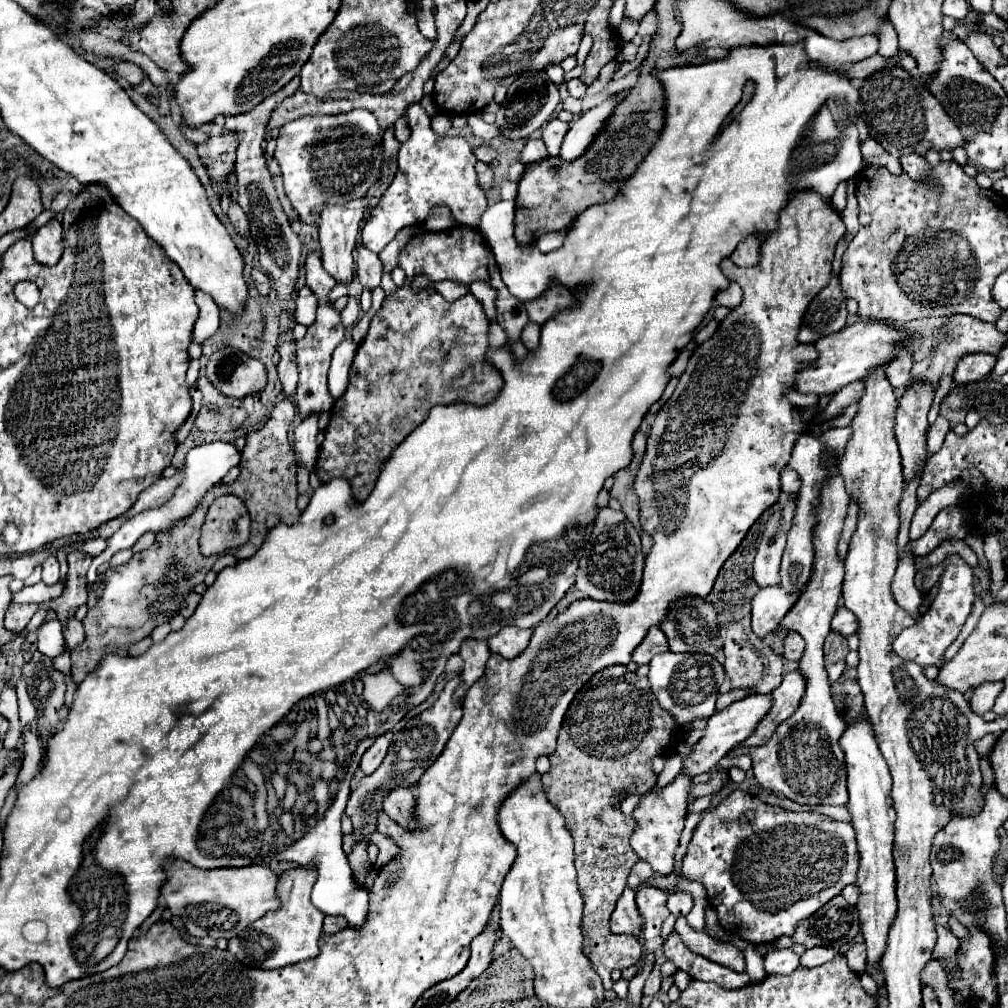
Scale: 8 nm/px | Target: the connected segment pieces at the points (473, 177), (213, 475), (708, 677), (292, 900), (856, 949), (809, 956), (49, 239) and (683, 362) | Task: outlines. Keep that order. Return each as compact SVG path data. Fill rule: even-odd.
M413 103L407 109L407 119L411 137L399 149L399 171L361 229L361 241L373 253L381 253L403 227L423 225L435 207L447 207L451 215L467 227L477 227L483 211L487 209L485 193L477 185L477 159L471 145L463 137L437 137L431 129L429 115L419 103Z
M215 441L215 443L207 443L207 445L199 445L199 447L193 447L189 453L187 453L187 459L185 459L185 465L183 465L183 483L181 487L175 491L175 495L161 507L157 509L151 509L151 511L143 511L131 519L127 519L119 531L115 531L109 539L107 539L107 547L101 555L97 555L93 559L88 572L87 572L87 581L89 584L93 584L97 580L97 569L101 563L109 561L111 555L115 555L119 549L129 549L135 545L135 541L145 533L145 531L153 531L153 533L159 533L159 531L169 531L173 527L175 521L179 519L185 519L197 505L197 501L213 487L217 485L227 473L229 469L233 469L235 465L241 463L241 451L233 445L233 443L225 443L225 441Z
M661 653L655 655L649 663L651 671L649 671L649 683L651 683L651 691L657 695L659 705L669 711L677 723L685 729L685 739L689 745L693 745L695 741L701 739L701 731L693 731L691 721L697 717L711 717L715 711L715 701L719 695L719 687L723 683L723 667L721 663L711 657L711 655L703 655L703 653Z
M295 867L285 871L279 877L279 885L277 885L277 897L281 899L281 909L267 913L265 917L261 917L259 921L255 921L249 929L245 929L245 937L235 937L229 941L229 951L243 961L249 967L257 967L257 969L279 969L279 967L287 967L305 959L313 959L319 955L319 947L317 941L323 933L323 919L325 915L313 907L311 903L311 887L315 885L315 867Z
M855 943L855 945L851 945L851 947L849 947L849 951L845 953L845 957L847 957L849 967L851 967L857 975L865 973L867 955L865 955L865 951L863 951L863 943Z
M813 947L809 951L805 951L801 955L801 965L805 967L817 967L821 963L827 963L831 961L839 951L837 949L831 949L831 947Z
M51 219L33 237L33 253L41 265L57 265L63 253L63 229L57 219Z
M683 351L683 353L679 355L679 359L677 359L677 361L675 361L675 363L669 367L669 371L671 371L671 377L679 377L679 375L685 371L689 357L691 357L691 351Z

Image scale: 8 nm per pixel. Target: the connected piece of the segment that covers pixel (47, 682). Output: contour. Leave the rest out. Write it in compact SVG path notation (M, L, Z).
M35 651L33 659L23 665L23 675L27 679L33 705L43 709L43 717L37 719L37 725L41 741L47 743L47 739L61 727L65 679L59 671L53 669L53 661L39 651Z

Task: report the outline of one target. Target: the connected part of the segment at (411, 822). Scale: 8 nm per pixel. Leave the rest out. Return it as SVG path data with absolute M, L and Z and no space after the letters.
M397 789L385 795L383 811L403 829L417 829L415 823L415 791Z

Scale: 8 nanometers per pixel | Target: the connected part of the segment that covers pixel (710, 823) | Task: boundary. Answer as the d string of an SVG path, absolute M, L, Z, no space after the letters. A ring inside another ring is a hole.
M737 789L703 815L683 859L681 875L707 887L709 903L717 911L725 931L739 935L753 945L763 945L781 935L791 937L799 921L811 917L827 901L839 895L843 887L855 883L857 869L859 849L851 823L839 823L817 813L793 813Z

